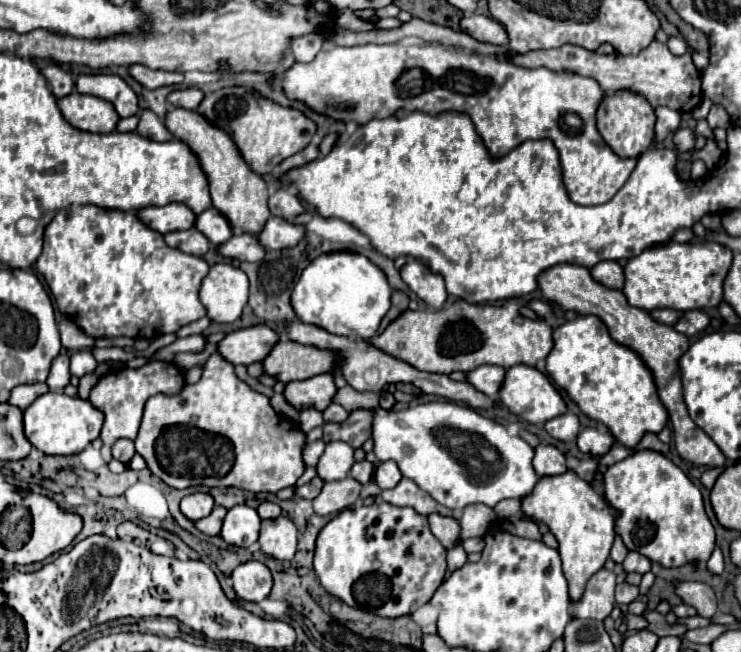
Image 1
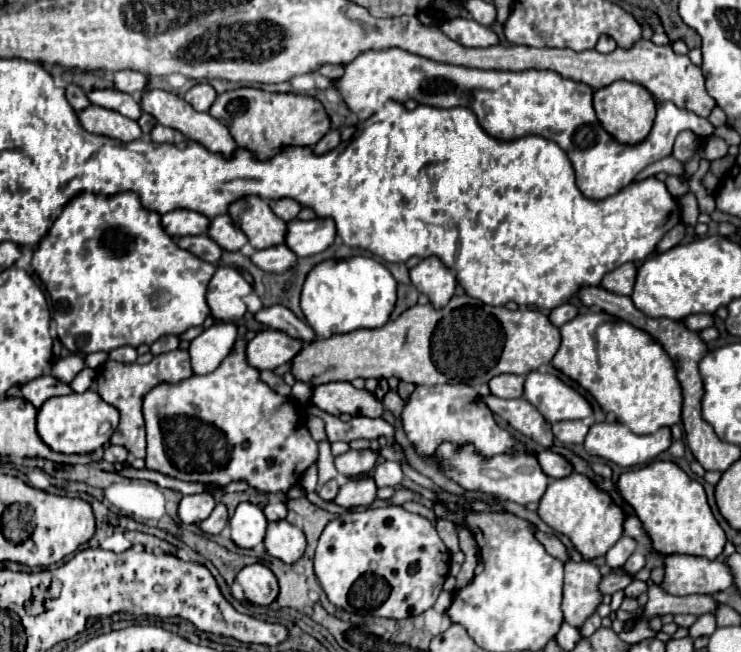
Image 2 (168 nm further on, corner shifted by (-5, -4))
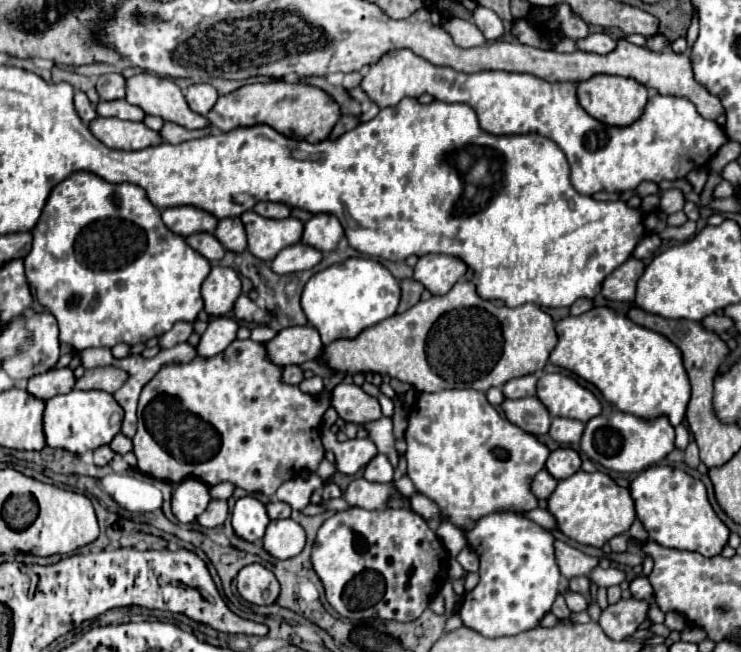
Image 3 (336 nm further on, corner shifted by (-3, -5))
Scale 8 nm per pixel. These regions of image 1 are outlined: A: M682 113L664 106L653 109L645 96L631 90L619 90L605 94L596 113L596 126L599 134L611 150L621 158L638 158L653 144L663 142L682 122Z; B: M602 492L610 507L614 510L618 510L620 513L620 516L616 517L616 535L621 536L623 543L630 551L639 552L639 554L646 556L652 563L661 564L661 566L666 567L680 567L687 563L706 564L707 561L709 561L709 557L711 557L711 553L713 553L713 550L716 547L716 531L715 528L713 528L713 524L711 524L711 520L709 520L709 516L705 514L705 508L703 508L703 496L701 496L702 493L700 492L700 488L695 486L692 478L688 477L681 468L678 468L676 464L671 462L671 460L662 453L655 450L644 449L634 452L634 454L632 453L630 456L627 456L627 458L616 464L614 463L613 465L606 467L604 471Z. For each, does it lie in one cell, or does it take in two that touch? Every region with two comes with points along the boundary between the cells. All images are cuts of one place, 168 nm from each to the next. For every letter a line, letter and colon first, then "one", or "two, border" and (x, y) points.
A: two, border (655, 109), (654, 127), (652, 145)
B: one

